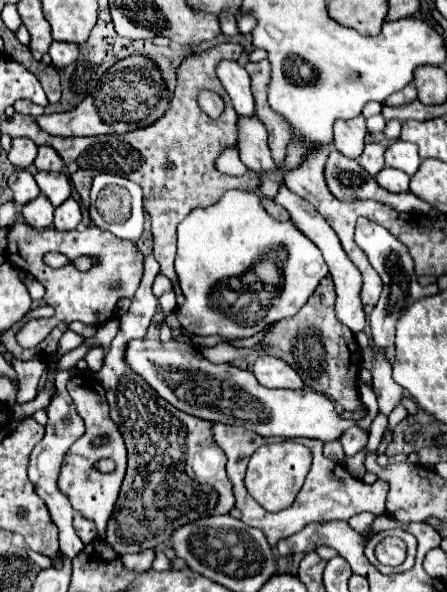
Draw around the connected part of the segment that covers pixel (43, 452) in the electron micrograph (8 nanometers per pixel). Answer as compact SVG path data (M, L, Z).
M70 370L59 371L55 376L55 386L57 389L56 397L50 401L48 405L48 425L46 425L46 435L44 439L34 447L32 455L30 455L30 467L28 467L28 477L38 493L40 499L44 499L48 511L50 511L50 517L52 521L56 523L56 527L60 529L60 549L66 557L70 557L70 560L74 559L82 549L84 549L84 543L80 541L80 537L76 535L74 527L72 527L72 515L74 515L74 509L68 501L68 497L64 497L64 493L60 493L58 489L58 475L60 475L60 467L62 467L62 461L64 461L64 455L66 451L72 447L72 443L82 437L84 433L84 423L80 421L80 415L76 413L74 405L72 405L72 399L66 389L68 380L74 376Z

